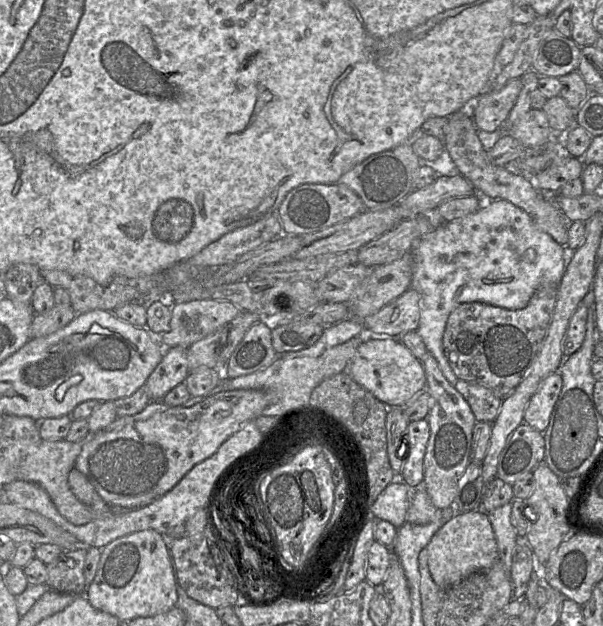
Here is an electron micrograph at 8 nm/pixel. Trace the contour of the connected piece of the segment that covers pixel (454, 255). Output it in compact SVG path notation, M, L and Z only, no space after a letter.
M483 200L480 208L451 222L437 223L437 228L422 237L412 250L413 270L410 288L420 295L420 319L416 332L427 351L436 359L446 380L454 386L458 378L443 352L442 338L451 312L460 304L482 302L508 310L524 308L542 284L559 285L564 273L564 246L539 230L533 218L511 202Z

